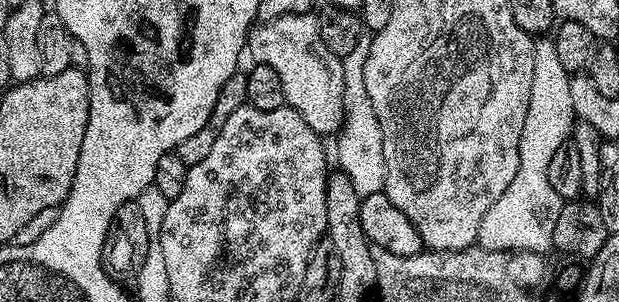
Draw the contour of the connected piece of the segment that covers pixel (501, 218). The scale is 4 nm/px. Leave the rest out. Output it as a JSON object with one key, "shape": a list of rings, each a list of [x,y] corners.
{"shape":[[[543,35],[535,41],[533,47],[533,87],[529,90],[529,111],[525,111],[525,127],[521,127],[521,163],[517,163],[517,175],[513,175],[513,183],[505,187],[501,199],[485,211],[485,219],[481,219],[478,248],[489,251],[526,251],[528,253],[546,254],[546,249],[553,246],[553,227],[557,227],[557,215],[561,215],[561,207],[565,198],[553,191],[553,183],[549,183],[549,162],[557,147],[561,147],[572,136],[576,116],[573,111],[573,98],[569,96],[569,83],[572,74],[561,67],[561,59],[557,59],[557,47],[550,36]]]}

